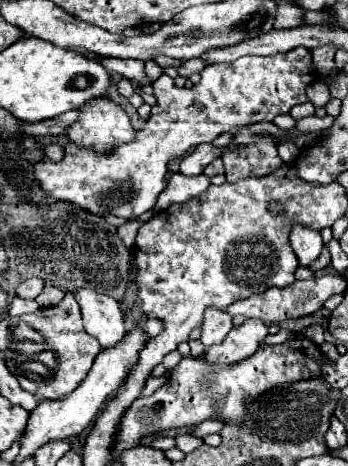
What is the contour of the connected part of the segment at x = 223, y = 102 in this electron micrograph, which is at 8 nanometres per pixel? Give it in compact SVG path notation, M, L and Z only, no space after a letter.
M296 47L286 53L258 57L258 55L244 55L242 59L236 59L234 63L212 63L200 73L200 83L196 83L192 89L178 89L170 75L162 73L154 81L154 95L158 99L158 105L152 107L150 119L146 121L144 129L136 133L136 139L132 143L126 143L118 147L112 155L100 155L92 149L66 145L66 157L60 163L52 163L48 159L40 161L34 167L36 179L40 185L54 197L62 201L70 201L78 207L88 209L90 213L112 213L124 219L132 219L134 215L142 215L150 211L158 199L158 195L166 187L166 165L172 157L184 155L192 145L210 143L220 133L236 133L238 127L258 123L258 121L272 121L280 113L290 113L294 105L306 103L306 85L318 81L319 75L312 63L312 55L306 47Z

